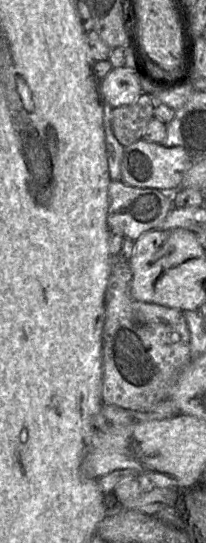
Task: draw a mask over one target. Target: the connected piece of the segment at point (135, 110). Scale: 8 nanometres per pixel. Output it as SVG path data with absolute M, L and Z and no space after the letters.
M143 92L134 103L113 108L113 133L124 147L143 138L147 125L154 118L154 109L152 96Z

